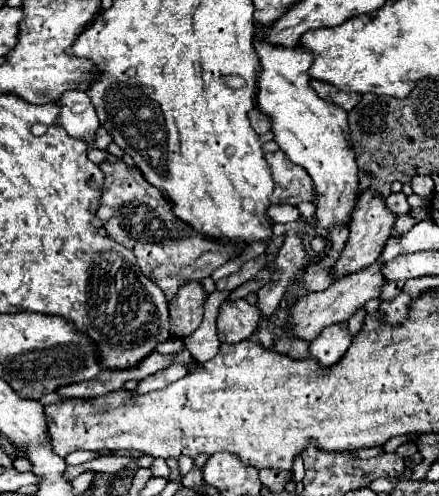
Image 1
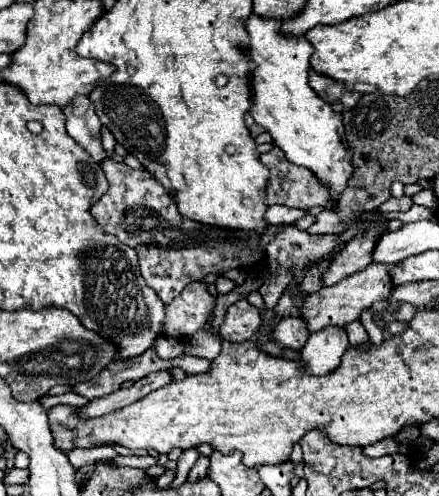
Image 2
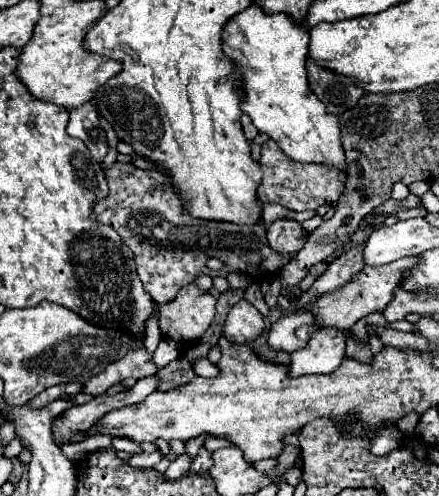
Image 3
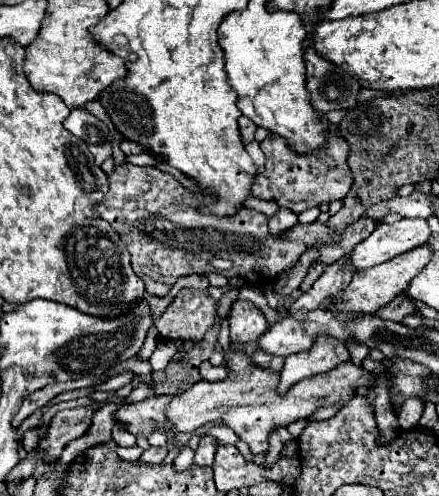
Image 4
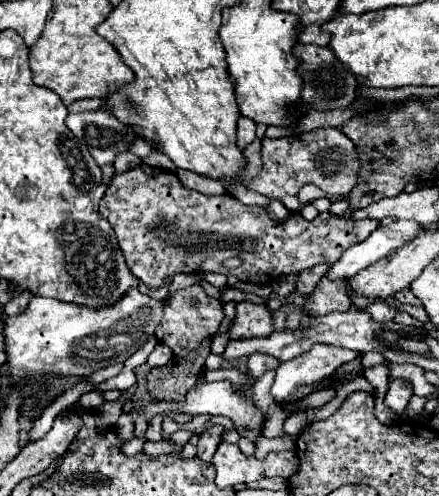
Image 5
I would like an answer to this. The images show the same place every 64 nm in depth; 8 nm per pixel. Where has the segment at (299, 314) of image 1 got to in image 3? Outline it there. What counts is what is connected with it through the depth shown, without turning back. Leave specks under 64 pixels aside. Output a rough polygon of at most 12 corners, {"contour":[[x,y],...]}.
{"contour":[[406,256],[364,266],[348,284],[320,296],[310,312],[348,330],[380,312],[420,262]]}

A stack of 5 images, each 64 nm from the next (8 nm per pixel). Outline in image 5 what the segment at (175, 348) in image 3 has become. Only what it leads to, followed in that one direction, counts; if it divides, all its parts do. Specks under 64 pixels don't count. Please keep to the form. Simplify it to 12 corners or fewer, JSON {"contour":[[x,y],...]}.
{"contour":[[158,342],[148,356],[148,366],[164,366],[172,350]]}

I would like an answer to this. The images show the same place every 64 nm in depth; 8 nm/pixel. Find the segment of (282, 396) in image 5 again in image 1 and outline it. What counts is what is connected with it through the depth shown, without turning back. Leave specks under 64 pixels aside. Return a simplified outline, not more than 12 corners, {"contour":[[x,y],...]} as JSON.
{"contour":[[346,324],[328,326],[310,342],[310,358],[330,368],[352,336]]}

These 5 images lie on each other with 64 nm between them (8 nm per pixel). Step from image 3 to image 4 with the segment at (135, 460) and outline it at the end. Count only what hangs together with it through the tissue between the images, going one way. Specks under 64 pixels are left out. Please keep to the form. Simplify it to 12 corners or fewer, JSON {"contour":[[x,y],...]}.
{"contour":[[150,446],[142,452],[144,462],[162,462],[168,448]]}

